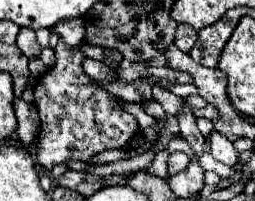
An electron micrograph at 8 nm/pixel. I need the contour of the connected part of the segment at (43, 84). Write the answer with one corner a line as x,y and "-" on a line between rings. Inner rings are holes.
59,42
55,56
55,66
51,66
35,86
35,106
41,118
41,130
37,136
37,162
51,170
57,164
64,164
67,158
87,162
95,154
109,148
129,146
139,130
137,120
115,106
115,96
91,82
91,78
81,68
85,58
81,50

